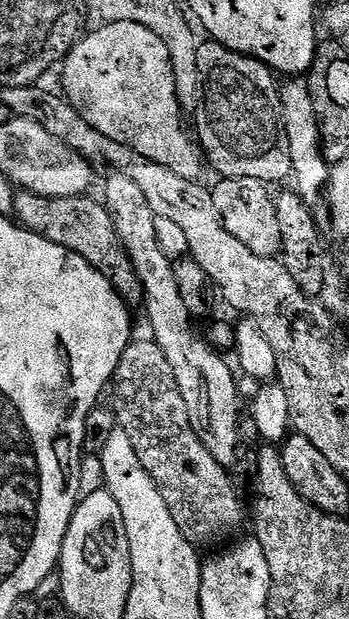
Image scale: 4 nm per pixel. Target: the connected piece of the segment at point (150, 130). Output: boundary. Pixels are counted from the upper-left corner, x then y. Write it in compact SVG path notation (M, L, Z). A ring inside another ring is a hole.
M129 21L103 23L96 31L88 30L79 42L71 48L61 64L63 70L62 94L67 102L77 109L77 113L97 133L149 157L159 165L165 165L177 173L177 177L198 180L205 171L205 156L200 144L191 140L187 127L183 124L183 111L179 108L179 95L175 92L175 67L171 64L171 51L168 40L157 37L153 29Z

